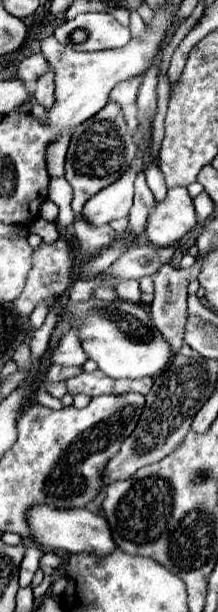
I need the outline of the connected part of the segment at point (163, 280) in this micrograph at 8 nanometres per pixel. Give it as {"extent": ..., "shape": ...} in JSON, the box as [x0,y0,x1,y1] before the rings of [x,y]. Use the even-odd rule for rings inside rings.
{"extent":[149,258,199,352],"shape":[[[199,258],[189,270],[175,270],[171,264],[165,264],[153,276],[155,298],[149,316],[155,322],[157,330],[171,344],[173,352],[179,352],[183,344],[183,326],[187,320],[187,286],[197,280],[199,266]]]}

